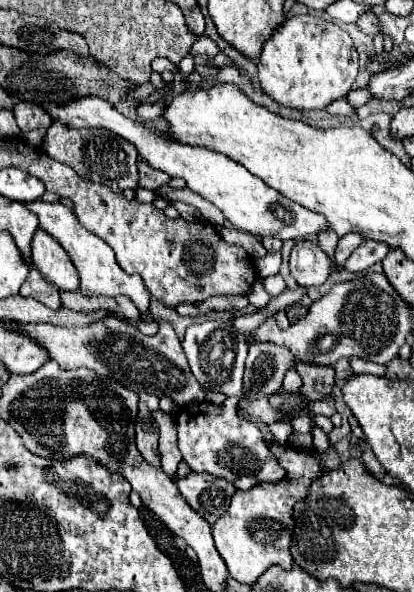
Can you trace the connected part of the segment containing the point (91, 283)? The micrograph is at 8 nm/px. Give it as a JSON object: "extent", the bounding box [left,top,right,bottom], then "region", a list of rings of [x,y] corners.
{"extent":[26,199,150,313],"region":[[[40,199],[26,203],[26,207],[38,215],[40,227],[46,233],[50,233],[66,249],[66,253],[74,261],[74,265],[76,265],[76,269],[80,273],[80,291],[84,295],[108,295],[108,297],[126,295],[126,297],[132,299],[132,303],[138,307],[140,313],[148,311],[150,293],[144,287],[142,277],[140,275],[128,275],[128,273],[124,273],[122,267],[116,263],[114,251],[98,235],[94,235],[88,229],[84,229],[76,221],[76,217],[74,217],[74,213],[70,209],[66,209],[62,203],[44,203]]]}

